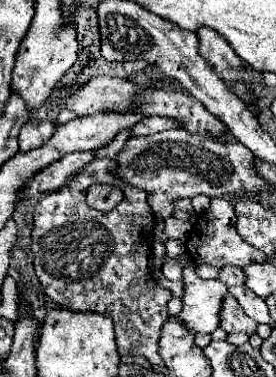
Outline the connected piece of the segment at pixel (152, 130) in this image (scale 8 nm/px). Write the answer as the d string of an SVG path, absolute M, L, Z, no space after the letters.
M147 117L143 121L139 121L139 125L135 125L135 129L131 129L133 135L155 135L167 129L179 129L181 123L177 119L171 117Z

